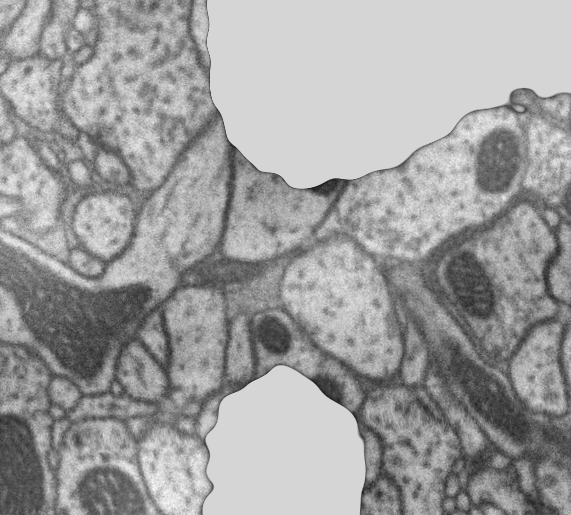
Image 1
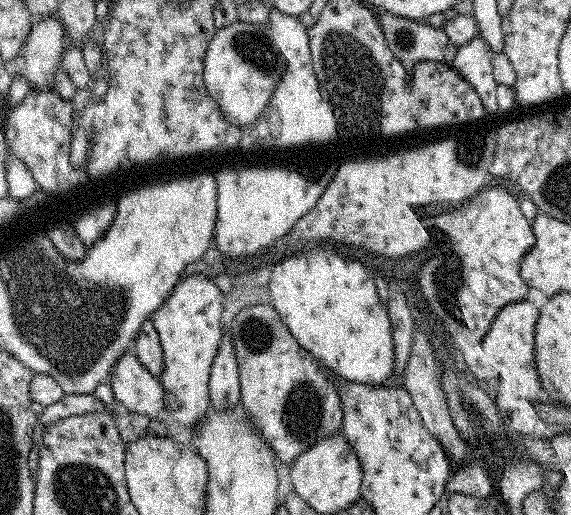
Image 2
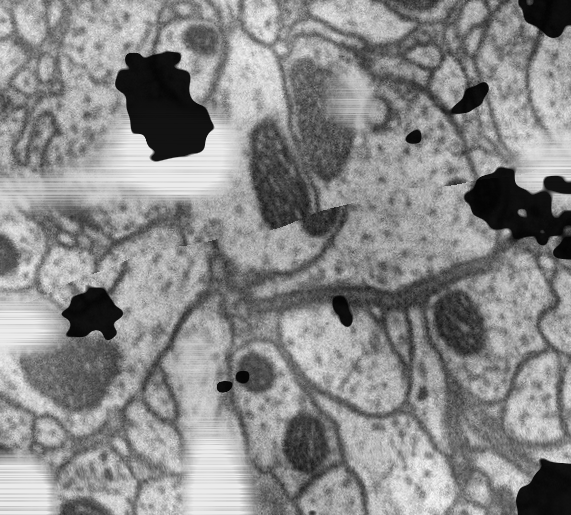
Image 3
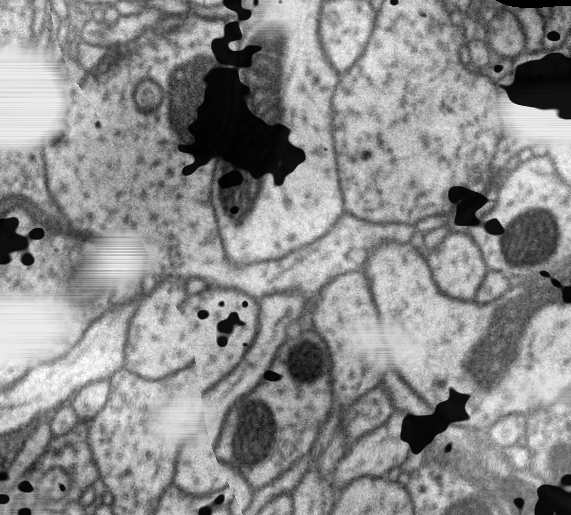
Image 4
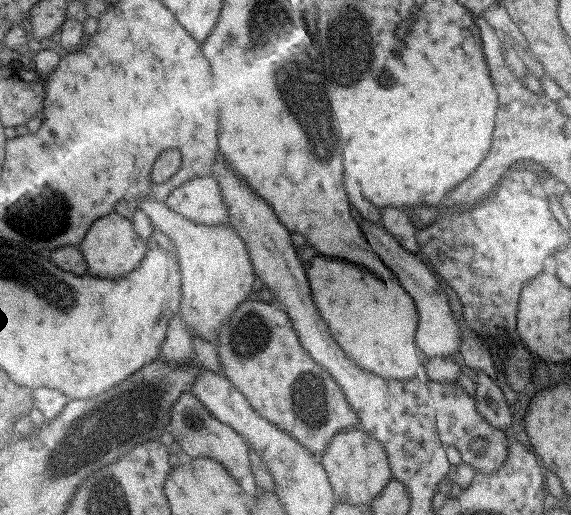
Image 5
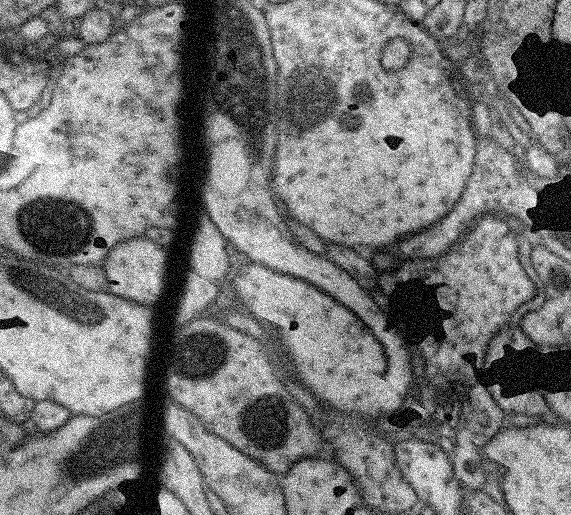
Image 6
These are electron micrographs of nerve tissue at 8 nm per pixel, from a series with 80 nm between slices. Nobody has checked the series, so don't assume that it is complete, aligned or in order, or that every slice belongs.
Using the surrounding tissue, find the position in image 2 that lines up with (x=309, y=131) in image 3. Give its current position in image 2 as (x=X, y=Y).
(x=341, y=114)

